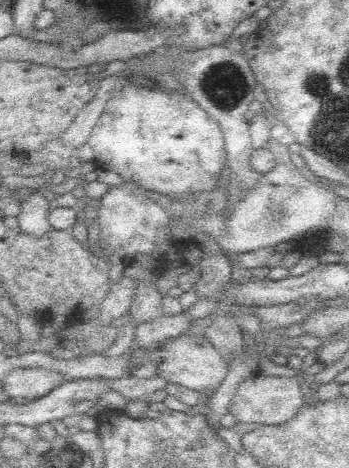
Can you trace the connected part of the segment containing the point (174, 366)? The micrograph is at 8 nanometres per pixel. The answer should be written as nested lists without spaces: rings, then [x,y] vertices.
[[[191,330],[191,336],[182,336],[151,344],[147,348],[149,358],[157,367],[158,374],[171,384],[178,384],[191,390],[217,390],[228,371],[229,362],[225,362],[221,353],[211,345],[211,342],[200,332]]]

